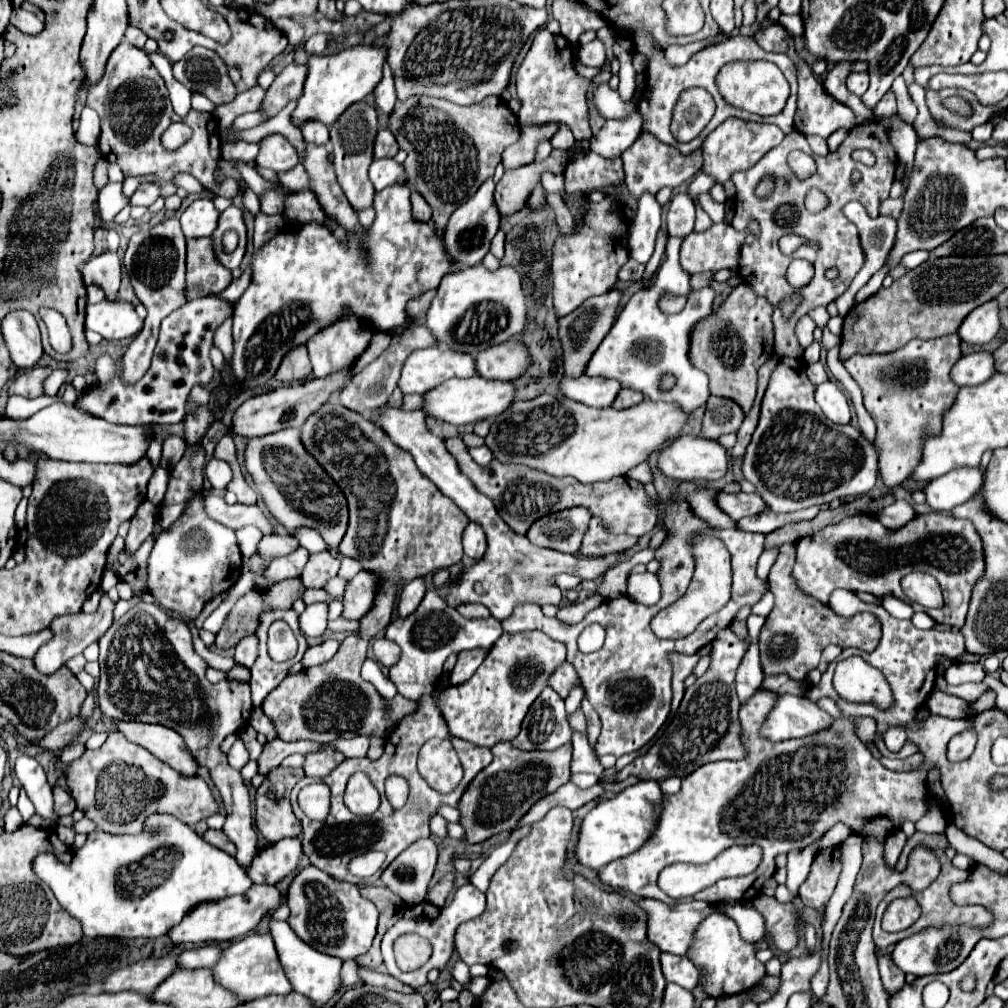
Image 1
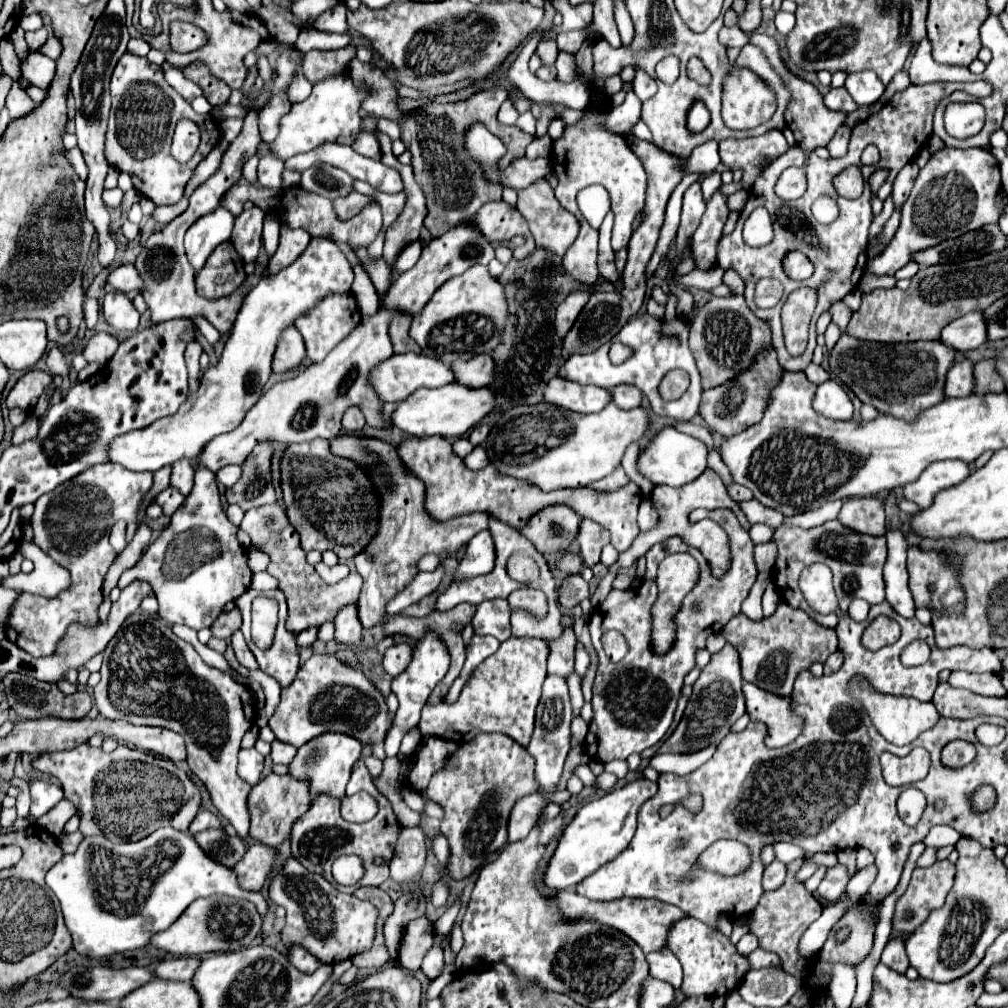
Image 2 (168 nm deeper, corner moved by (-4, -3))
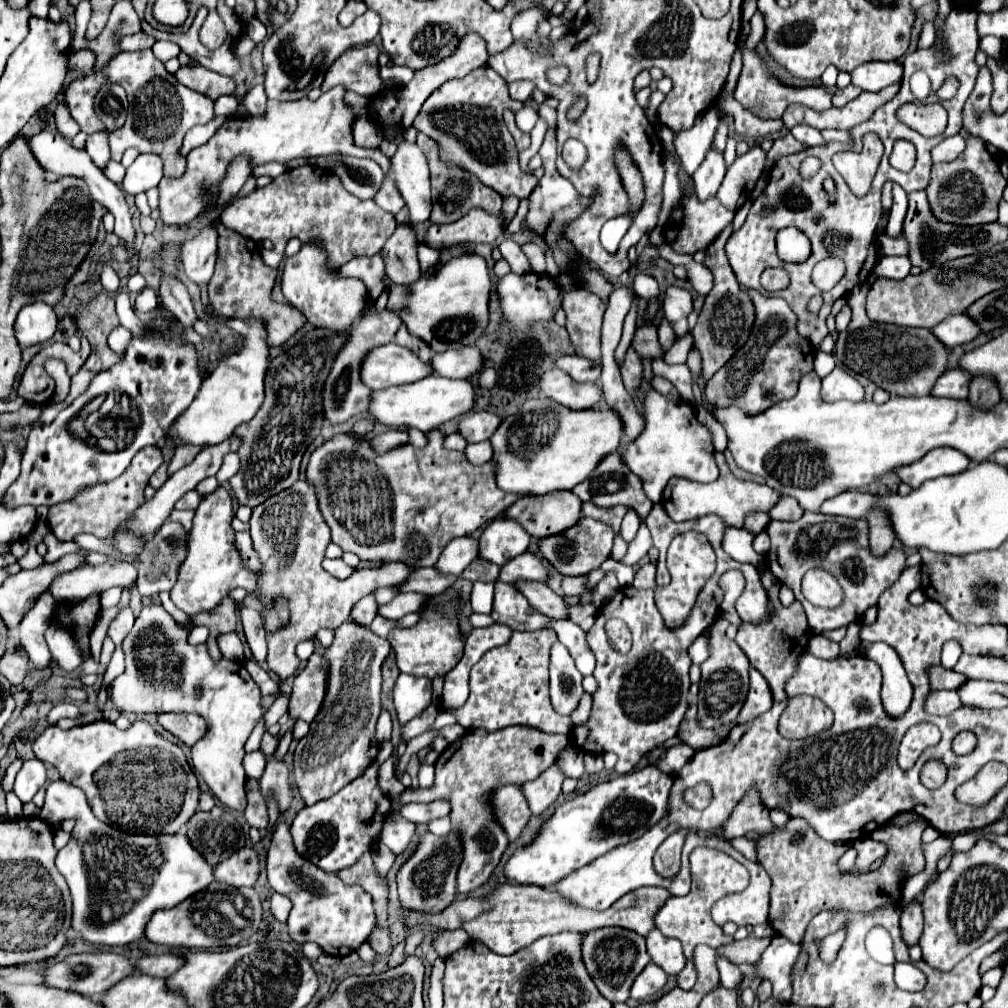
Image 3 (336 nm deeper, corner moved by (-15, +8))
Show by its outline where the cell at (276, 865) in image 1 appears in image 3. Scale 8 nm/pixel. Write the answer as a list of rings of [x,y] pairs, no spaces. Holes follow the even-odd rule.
[[[241,848],[215,868],[215,878],[235,888],[255,886],[259,878],[259,854],[255,852],[255,848]]]

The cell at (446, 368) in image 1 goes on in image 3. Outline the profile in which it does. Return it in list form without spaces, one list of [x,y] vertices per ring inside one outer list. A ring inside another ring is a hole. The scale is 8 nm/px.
[[[395,342],[373,348],[363,360],[363,382],[373,390],[409,384],[431,374],[429,362],[423,362],[417,352]]]

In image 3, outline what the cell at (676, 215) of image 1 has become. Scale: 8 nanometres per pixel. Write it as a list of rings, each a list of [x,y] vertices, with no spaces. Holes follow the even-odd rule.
[[[711,148],[703,160],[703,164],[695,170],[693,182],[695,182],[695,196],[699,202],[705,202],[713,198],[719,190],[719,184],[723,182],[725,176],[725,162],[723,156]]]

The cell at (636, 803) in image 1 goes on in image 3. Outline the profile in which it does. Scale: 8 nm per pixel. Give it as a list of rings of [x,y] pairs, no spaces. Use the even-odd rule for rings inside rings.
[[[647,764],[631,774],[597,784],[585,794],[577,794],[555,810],[531,846],[519,848],[509,858],[505,876],[517,884],[555,886],[571,872],[583,868],[615,846],[643,836],[651,826],[655,826],[667,812],[667,796],[671,786],[671,774],[665,774],[657,764]]]

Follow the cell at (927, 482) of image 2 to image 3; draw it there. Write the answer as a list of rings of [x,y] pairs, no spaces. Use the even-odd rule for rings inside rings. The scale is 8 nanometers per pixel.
[[[935,448],[935,450],[927,452],[927,456],[923,456],[923,460],[897,468],[895,472],[905,484],[909,484],[911,488],[919,488],[925,480],[959,474],[959,472],[967,470],[969,464],[971,464],[971,460],[955,448]]]

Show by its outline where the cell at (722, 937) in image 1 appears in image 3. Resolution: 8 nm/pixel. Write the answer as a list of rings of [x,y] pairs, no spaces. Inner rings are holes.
[[[699,846],[699,848],[695,848],[691,852],[689,862],[691,862],[691,876],[693,876],[691,892],[687,896],[671,896],[665,902],[665,906],[655,916],[655,926],[667,938],[679,938],[683,942],[683,952],[687,956],[687,966],[677,976],[677,984],[683,990],[691,990],[695,986],[695,982],[697,982],[697,970],[695,970],[695,964],[693,964],[693,950],[695,950],[697,944],[707,944],[711,948],[719,948],[723,944],[733,942],[733,936],[727,936],[723,932],[723,928],[717,926],[711,920],[711,906],[713,906],[713,902],[725,895],[741,892],[749,884],[747,870],[737,860],[727,856],[725,852]]]

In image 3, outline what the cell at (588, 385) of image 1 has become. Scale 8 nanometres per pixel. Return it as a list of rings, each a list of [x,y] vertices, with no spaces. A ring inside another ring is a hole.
[[[553,368],[543,374],[541,390],[547,398],[575,410],[595,408],[603,398],[603,392],[595,382],[579,384],[559,368]]]

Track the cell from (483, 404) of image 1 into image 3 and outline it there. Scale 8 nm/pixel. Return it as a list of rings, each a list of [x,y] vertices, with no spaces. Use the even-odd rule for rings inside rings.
[[[431,374],[413,384],[401,384],[401,386],[385,388],[383,392],[373,392],[369,412],[373,420],[385,426],[397,426],[397,428],[413,426],[421,432],[431,432],[439,428],[441,424],[471,412],[475,406],[475,400],[477,400],[477,386],[473,382]]]

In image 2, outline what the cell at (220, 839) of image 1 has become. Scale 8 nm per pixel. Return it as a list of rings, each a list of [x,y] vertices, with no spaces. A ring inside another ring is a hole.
[[[206,829],[194,835],[196,843],[224,867],[232,867],[246,853],[242,839],[226,835],[224,829]]]

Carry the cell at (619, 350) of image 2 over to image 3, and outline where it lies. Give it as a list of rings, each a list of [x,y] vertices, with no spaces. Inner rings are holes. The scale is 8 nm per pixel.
[[[663,317],[658,325],[658,340],[665,352],[671,348],[675,339],[675,334],[670,322]]]

